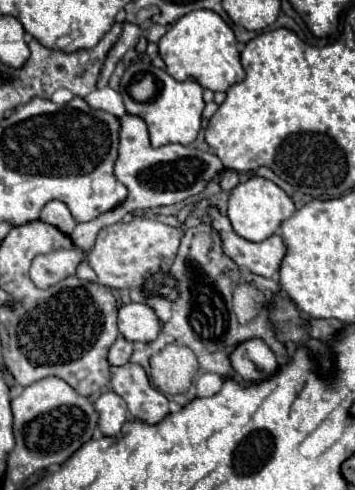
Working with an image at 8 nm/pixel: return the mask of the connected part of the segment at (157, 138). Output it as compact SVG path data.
M154 69L152 75L158 79L160 89L150 101L138 103L128 95L128 91L124 87L120 89L126 111L130 115L136 115L136 117L144 119L144 123L148 125L148 131L150 131L152 147L162 147L162 145L168 145L168 143L180 143L180 145L192 143L196 139L198 131L200 131L200 121L202 121L202 109L204 109L202 87L192 79L176 81L172 75L168 75L162 69Z

